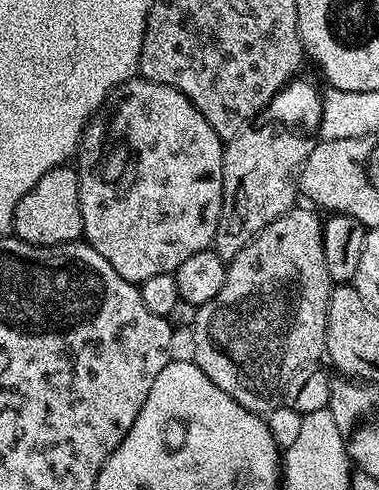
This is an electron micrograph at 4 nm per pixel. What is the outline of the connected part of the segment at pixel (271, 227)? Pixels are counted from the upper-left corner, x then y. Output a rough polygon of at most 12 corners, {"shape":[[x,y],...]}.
{"shape":[[296,207],[198,306],[193,360],[268,415],[327,347],[323,221]]}

